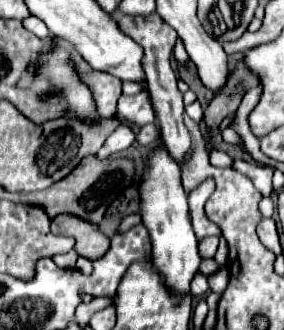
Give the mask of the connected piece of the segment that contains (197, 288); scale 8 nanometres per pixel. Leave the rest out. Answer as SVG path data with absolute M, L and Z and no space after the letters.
M197 272L197 274L195 274L195 278L191 280L191 294L193 294L193 296L197 296L197 298L201 298L201 296L205 296L207 292L209 292L207 278L203 278L203 274L201 274L201 272Z

